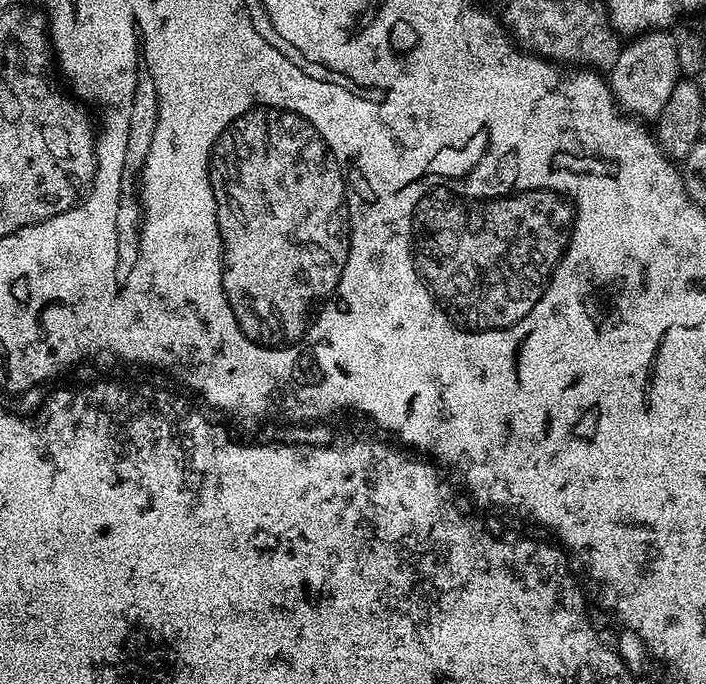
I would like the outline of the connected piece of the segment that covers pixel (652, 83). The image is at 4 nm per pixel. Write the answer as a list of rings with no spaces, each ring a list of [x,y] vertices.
[[[653,30],[631,37],[612,64],[610,87],[613,100],[625,113],[644,122],[655,121],[662,114],[662,106],[666,106],[666,98],[670,98],[670,90],[674,90],[681,75],[676,53],[678,40],[670,33],[668,30]]]

